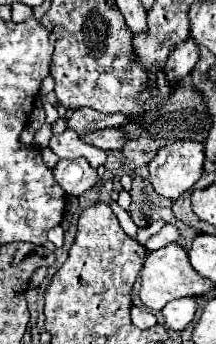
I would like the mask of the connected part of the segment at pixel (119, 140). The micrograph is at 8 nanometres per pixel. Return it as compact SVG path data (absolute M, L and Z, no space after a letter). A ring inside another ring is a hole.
M106 128L106 130L98 130L94 134L84 134L82 142L92 144L100 150L120 150L126 140L118 128Z

